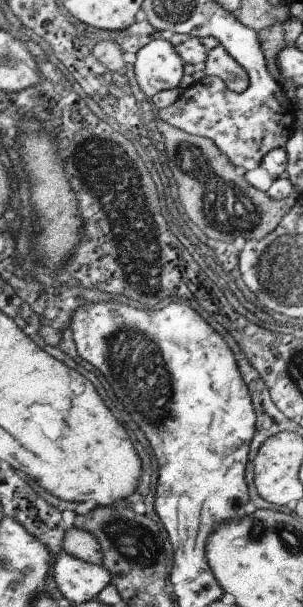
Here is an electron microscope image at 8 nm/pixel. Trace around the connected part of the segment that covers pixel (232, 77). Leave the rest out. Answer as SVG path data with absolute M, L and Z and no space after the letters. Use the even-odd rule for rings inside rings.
M219 45L209 50L204 62L206 63L204 72L208 79L218 80L238 94L248 88L245 68L231 57L223 46Z

